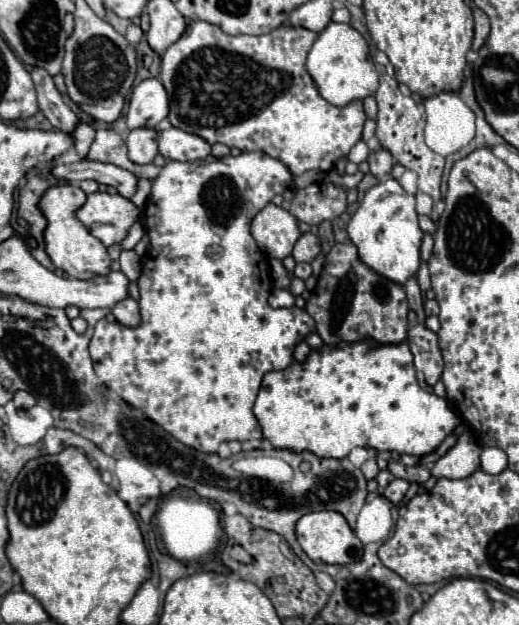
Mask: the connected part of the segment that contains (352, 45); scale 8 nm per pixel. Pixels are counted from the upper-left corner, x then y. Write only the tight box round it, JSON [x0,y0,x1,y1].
[306,22,378,106]

